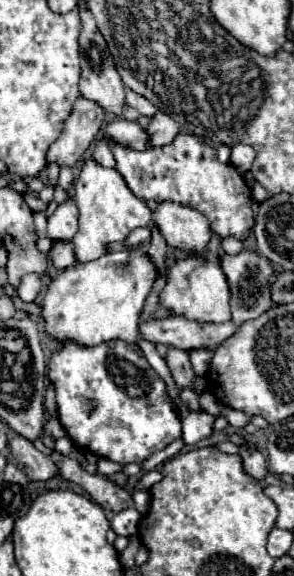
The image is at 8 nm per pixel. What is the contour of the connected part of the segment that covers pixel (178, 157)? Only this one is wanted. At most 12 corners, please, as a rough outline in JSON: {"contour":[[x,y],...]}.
{"contour":[[180,133],[170,145],[110,149],[144,201],[206,215],[244,241],[252,191],[216,149]]}

